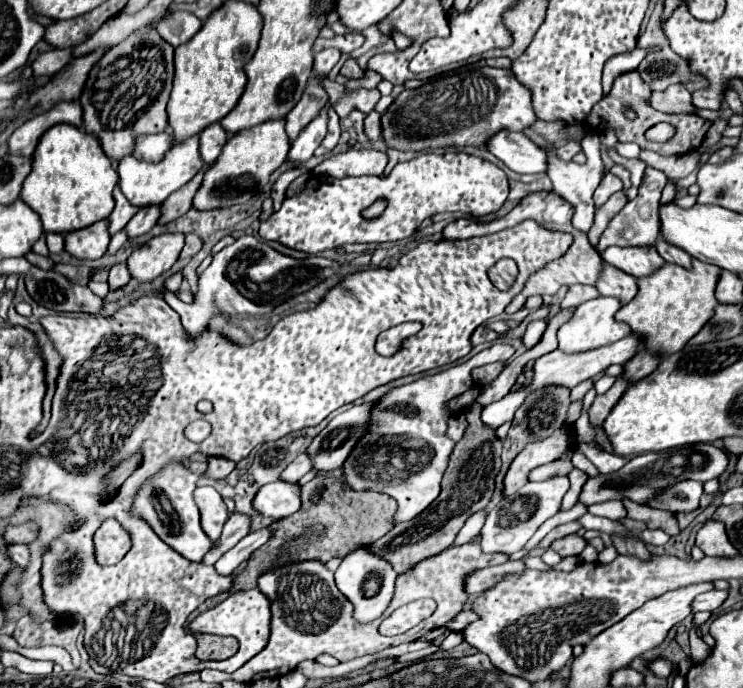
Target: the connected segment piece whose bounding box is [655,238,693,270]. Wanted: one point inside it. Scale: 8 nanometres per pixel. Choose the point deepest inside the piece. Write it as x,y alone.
672,254

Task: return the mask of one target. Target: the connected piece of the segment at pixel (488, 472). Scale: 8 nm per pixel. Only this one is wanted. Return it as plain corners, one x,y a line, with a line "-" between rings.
477,402
471,408
467,408
465,414
469,420
469,428
467,428
463,440
459,444
455,444
455,448
451,452
439,498
423,514
419,514
417,518
413,518
409,522
397,524
393,530
389,530
385,536
381,536
377,542
373,542
369,546
369,550
373,554
377,554
379,558
385,558
393,566
393,570
399,574
413,568
417,562
451,548
453,540
455,540
457,532
463,528
465,520
473,512
485,508
491,502
491,496
495,492
495,476
501,470
503,444
497,440
495,432
489,430
487,426
483,426
483,422
479,420
481,408
477,408

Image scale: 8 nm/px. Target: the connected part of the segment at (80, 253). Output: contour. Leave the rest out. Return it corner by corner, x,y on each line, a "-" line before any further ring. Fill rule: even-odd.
101,220
87,228
67,232
65,234
65,250
79,260
97,260
105,254
109,238
111,236
107,232
107,222

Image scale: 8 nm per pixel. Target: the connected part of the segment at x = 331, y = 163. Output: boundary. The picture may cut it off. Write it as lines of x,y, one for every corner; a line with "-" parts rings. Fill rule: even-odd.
349,150
343,154
335,154
325,158
315,170
315,176
331,176
331,178
347,178
347,176
381,176
387,164
387,156
377,150

